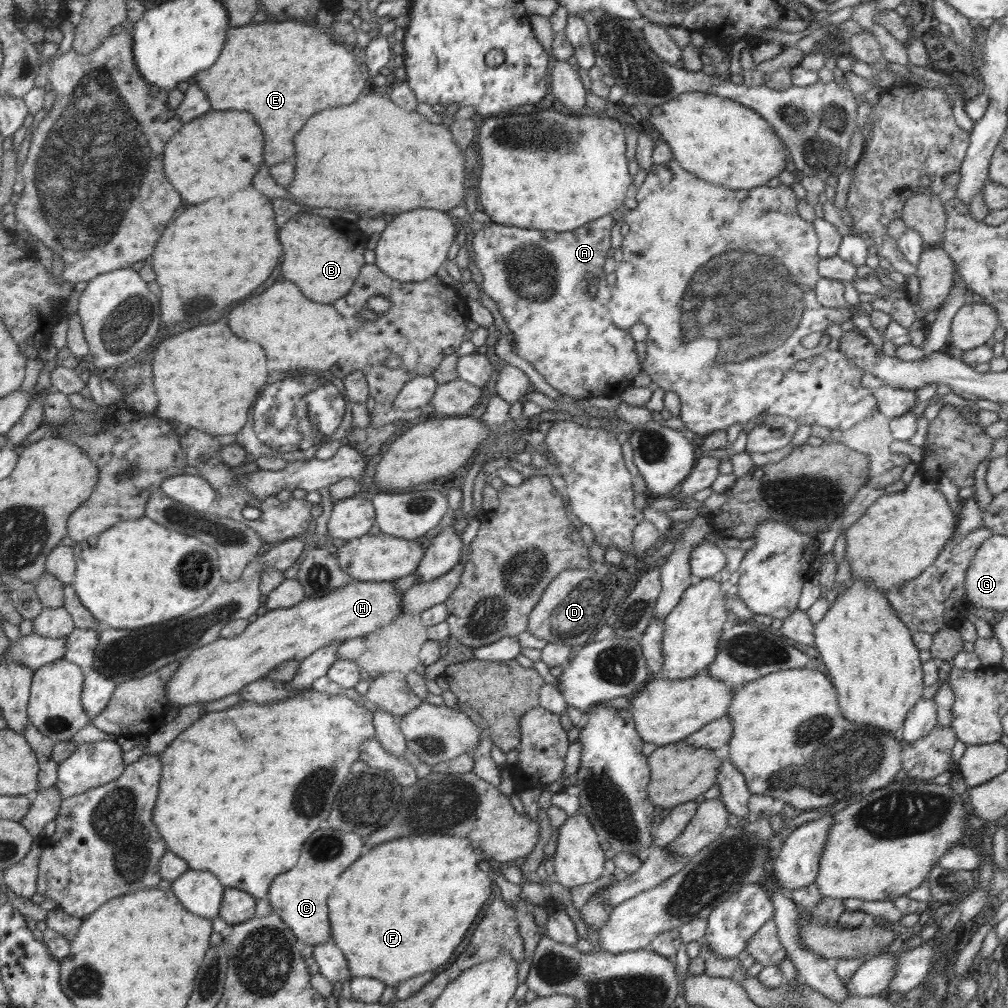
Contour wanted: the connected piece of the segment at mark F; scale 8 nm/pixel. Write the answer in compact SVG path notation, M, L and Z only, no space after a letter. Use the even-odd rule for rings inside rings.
M426 834L390 840L360 856L340 876L334 894L342 896L342 908L330 908L328 914L332 941L346 956L351 977L370 977L386 986L396 986L446 964L456 946L464 940L464 934L484 902L494 893L497 893L495 883L478 866L478 856L470 839L449 834Z

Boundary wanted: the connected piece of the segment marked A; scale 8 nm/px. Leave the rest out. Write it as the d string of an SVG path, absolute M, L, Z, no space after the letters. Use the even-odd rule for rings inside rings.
M612 214L566 232L530 230L490 222L471 232L469 237L471 256L482 273L481 286L496 302L513 334L513 352L530 362L561 395L572 395L578 400L594 396L620 397L626 388L633 386L634 377L642 370L630 332L614 328L608 318L611 288L607 286L604 265L610 252L610 232L614 224ZM592 282L596 282L598 289L594 298L588 294Z

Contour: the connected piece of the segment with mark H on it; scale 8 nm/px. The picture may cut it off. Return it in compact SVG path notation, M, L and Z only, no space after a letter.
M353 580L322 598L305 598L294 606L268 611L254 622L250 622L239 636L232 639L220 637L218 641L194 650L182 660L181 666L178 666L177 672L167 683L166 697L170 699L171 706L182 708L190 704L219 700L224 696L238 693L244 686L256 680L264 679L280 662L290 660L300 662L332 642L342 644L349 639L365 638L367 634L392 625L394 620L402 615L402 592L398 592L394 581Z

